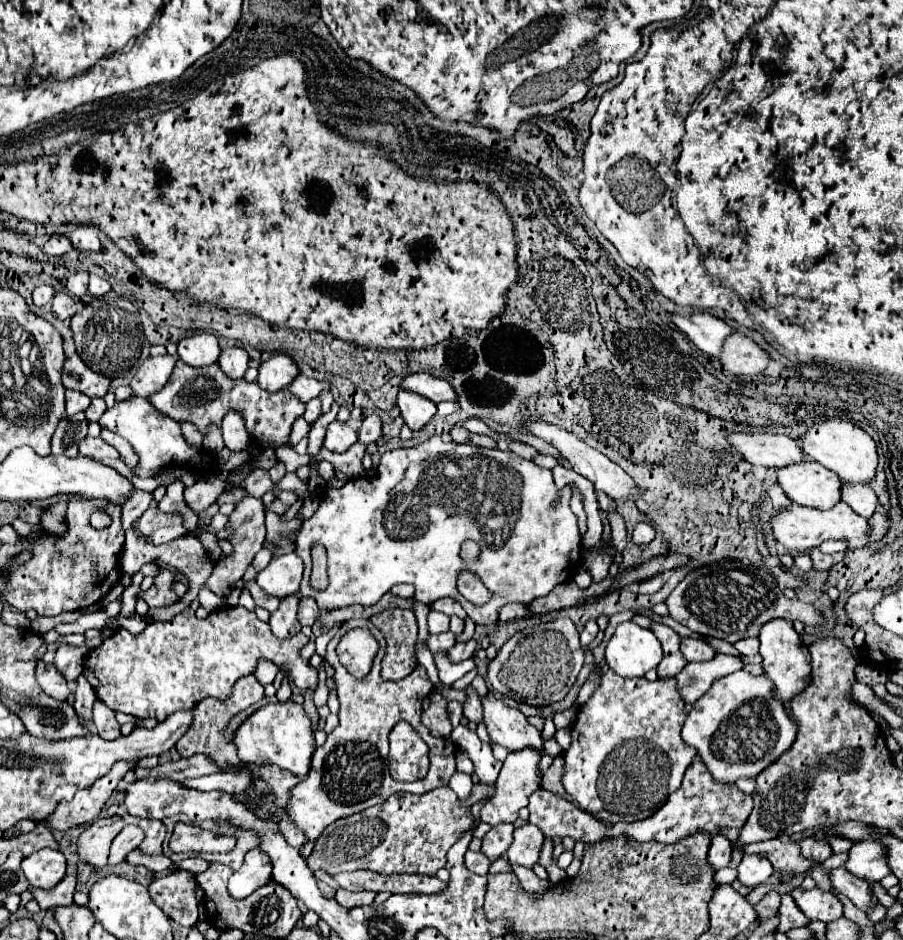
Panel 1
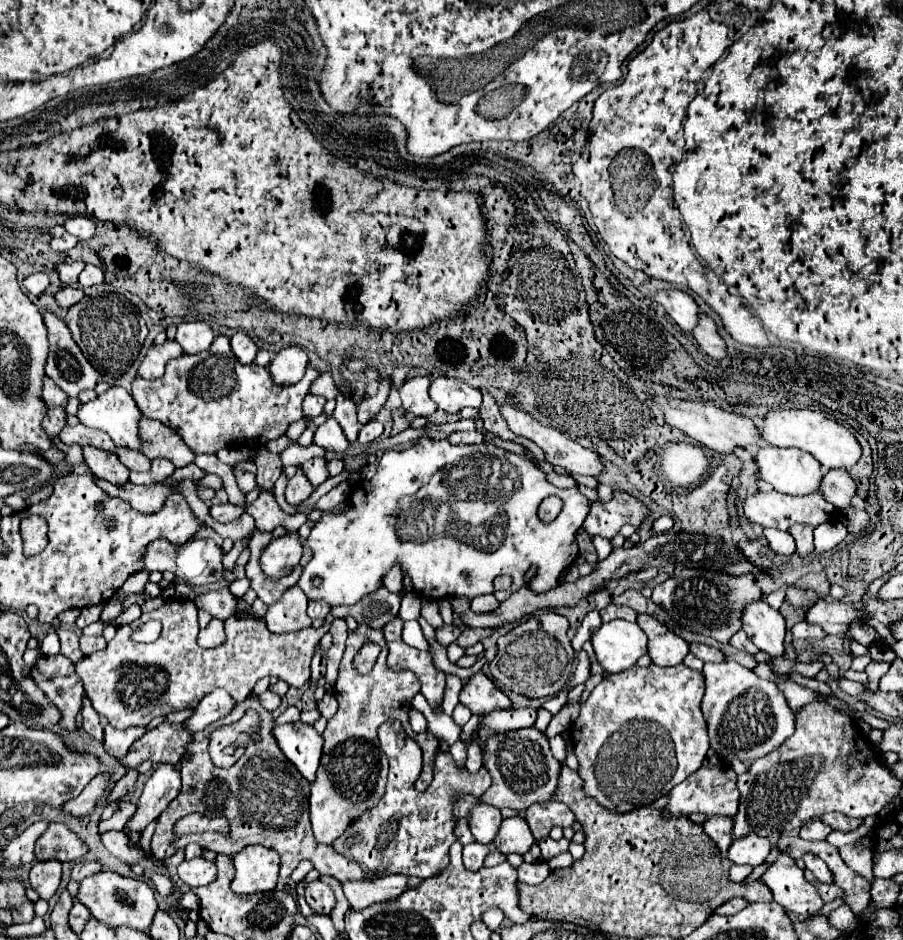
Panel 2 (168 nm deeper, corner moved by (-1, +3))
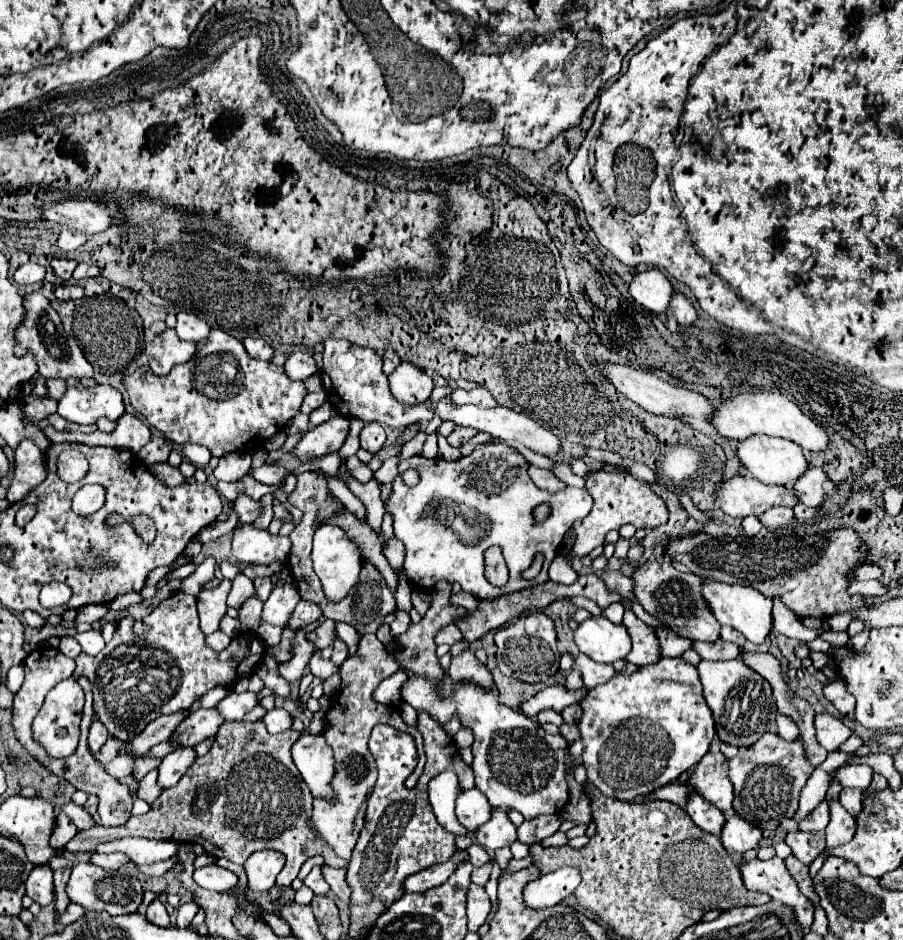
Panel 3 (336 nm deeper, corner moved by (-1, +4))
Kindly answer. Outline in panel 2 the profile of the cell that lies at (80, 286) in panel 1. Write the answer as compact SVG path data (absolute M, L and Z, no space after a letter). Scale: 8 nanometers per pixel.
M85 262L57 264L57 272L59 272L59 278L61 278L63 286L77 286L77 280L79 280L79 274L83 272L83 268L85 268Z

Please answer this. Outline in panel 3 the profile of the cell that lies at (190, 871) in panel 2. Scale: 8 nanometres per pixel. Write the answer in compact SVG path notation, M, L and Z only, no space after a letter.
M207 865L207 867L201 867L193 873L193 881L203 887L203 889L209 889L209 891L231 891L235 889L237 885L237 875L231 873L229 869L223 869L219 865Z

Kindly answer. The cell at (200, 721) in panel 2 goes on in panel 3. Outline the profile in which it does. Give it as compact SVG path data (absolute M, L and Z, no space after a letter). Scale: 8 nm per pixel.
M231 693L217 707L225 721L241 721L243 715L249 713L257 703L257 693Z

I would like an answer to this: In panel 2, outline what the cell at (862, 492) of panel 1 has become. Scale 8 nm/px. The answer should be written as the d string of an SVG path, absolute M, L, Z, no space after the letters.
M831 470L823 476L821 494L839 510L849 510L855 508L853 498L857 496L857 482L847 470Z

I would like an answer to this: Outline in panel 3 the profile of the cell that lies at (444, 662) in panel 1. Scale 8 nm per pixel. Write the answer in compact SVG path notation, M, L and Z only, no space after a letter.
M395 609L395 621L391 623L391 633L393 635L401 635L403 631L407 631L407 627L411 625L411 617L407 611Z

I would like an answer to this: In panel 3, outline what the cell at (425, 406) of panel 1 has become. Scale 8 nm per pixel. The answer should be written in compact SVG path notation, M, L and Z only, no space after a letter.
M401 361L395 367L395 371L389 375L389 385L395 399L407 405L427 401L433 391L433 379L411 361Z

